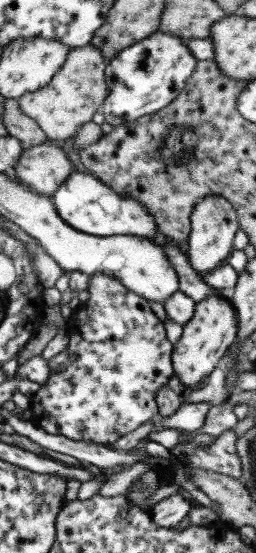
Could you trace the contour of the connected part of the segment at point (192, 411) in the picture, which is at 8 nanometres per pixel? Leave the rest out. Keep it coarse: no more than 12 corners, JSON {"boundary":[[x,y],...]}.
{"boundary":[[182,403],[173,414],[152,420],[152,432],[165,428],[195,430],[209,406]]}

